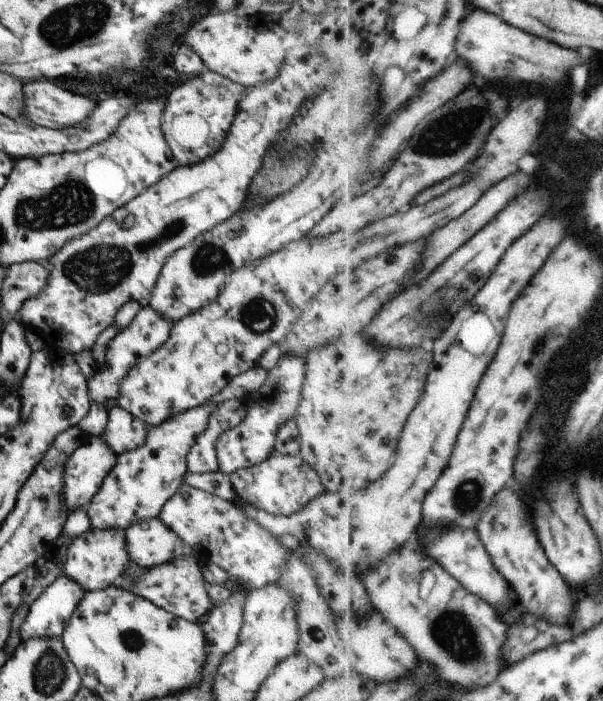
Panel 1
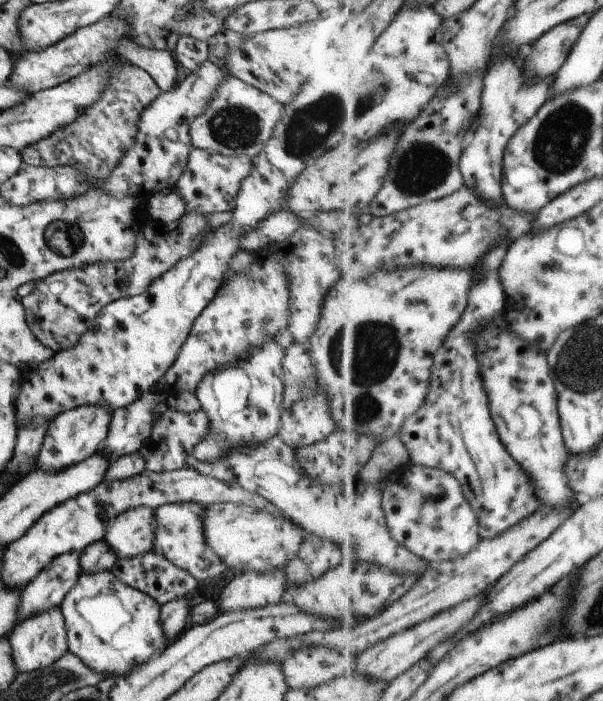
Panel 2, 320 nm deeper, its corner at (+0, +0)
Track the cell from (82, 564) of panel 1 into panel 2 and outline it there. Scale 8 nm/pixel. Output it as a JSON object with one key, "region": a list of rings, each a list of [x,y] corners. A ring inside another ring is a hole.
{"region":[[[135,507],[120,512],[106,526],[102,540],[117,558],[139,556],[152,550],[155,530],[154,509]]]}

